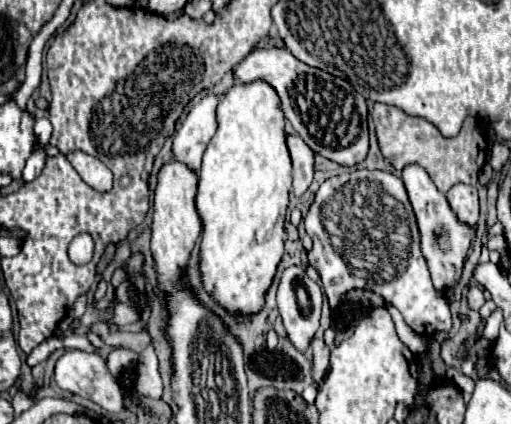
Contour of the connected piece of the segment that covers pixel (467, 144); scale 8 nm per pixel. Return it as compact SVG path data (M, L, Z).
M374 104L372 118L376 124L380 150L382 150L384 158L396 170L402 170L406 164L420 164L430 174L430 178L434 180L434 184L438 186L438 190L442 194L446 194L450 190L450 186L454 186L458 182L476 186L478 174L486 162L486 146L478 144L478 136L474 132L474 128L476 128L474 118L466 118L460 134L454 138L444 138L436 130L436 126L430 124L428 120L408 116L400 108L394 108L388 104Z

